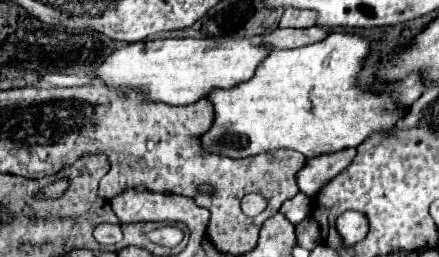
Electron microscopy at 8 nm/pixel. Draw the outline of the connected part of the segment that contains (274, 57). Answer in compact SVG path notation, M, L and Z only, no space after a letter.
M329 34L325 40L293 48L271 50L261 66L257 66L249 82L241 82L231 90L209 90L205 96L215 110L213 126L199 136L203 152L225 154L227 158L249 158L275 150L297 150L307 158L337 152L349 146L359 146L371 132L393 130L393 124L401 118L395 102L387 94L373 94L355 88L355 74L361 70L361 62L369 52L367 40L355 34Z

